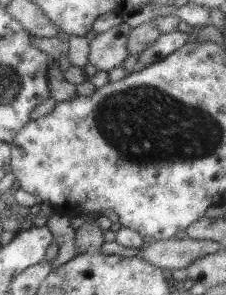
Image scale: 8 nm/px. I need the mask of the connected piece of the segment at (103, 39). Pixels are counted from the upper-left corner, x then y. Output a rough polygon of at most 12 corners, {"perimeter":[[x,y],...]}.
{"perimeter":[[129,24],[117,25],[88,42],[88,63],[106,73],[122,67]]}

